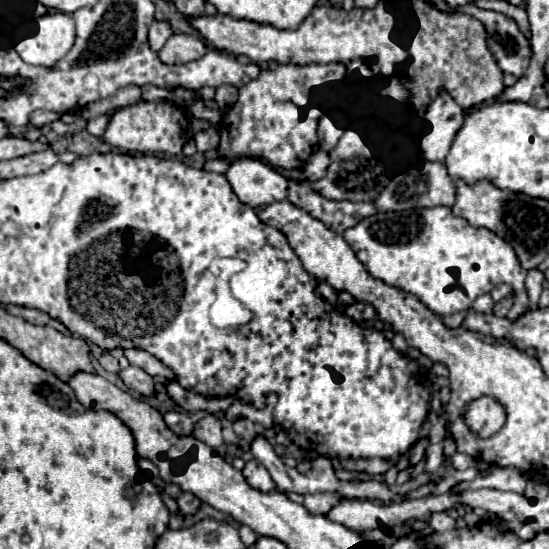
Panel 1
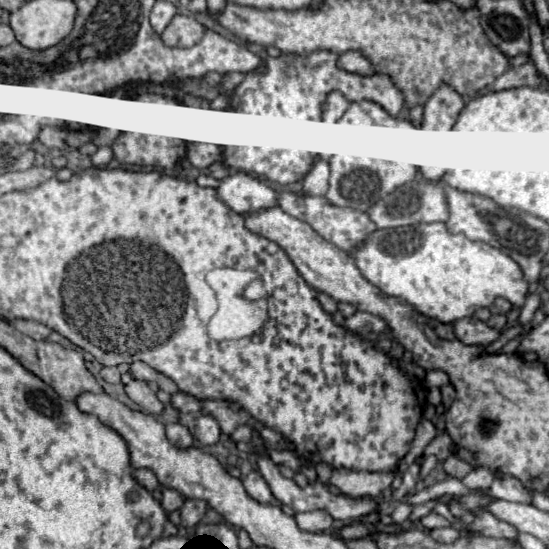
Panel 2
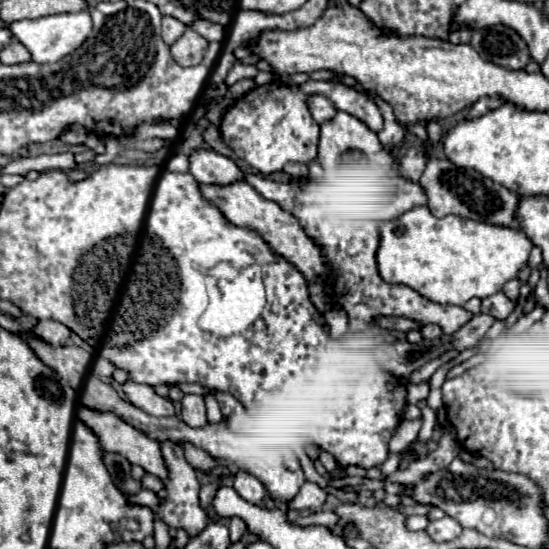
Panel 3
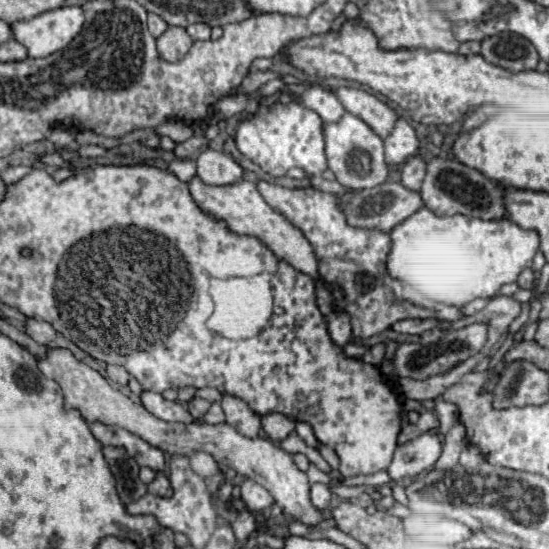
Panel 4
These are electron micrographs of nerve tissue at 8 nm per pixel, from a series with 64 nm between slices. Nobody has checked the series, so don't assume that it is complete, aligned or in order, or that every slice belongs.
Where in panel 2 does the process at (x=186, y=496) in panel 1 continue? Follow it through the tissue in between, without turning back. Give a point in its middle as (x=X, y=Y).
(x=192, y=510)

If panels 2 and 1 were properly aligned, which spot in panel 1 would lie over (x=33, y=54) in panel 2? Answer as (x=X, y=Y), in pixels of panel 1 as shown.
(x=32, y=67)

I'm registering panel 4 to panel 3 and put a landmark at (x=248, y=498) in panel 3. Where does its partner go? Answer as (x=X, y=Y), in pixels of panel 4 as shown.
(x=255, y=500)

